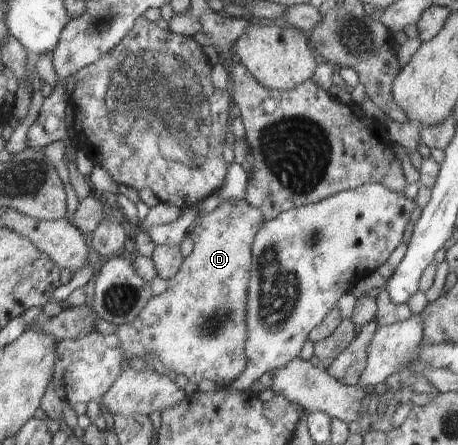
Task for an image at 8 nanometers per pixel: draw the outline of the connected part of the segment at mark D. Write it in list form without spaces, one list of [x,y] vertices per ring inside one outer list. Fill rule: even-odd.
[[[227,198],[202,220],[202,223],[189,230],[193,250],[183,258],[180,270],[169,280],[167,290],[159,296],[152,296],[131,323],[117,327],[115,335],[119,338],[124,369],[130,367],[127,361],[131,355],[142,359],[146,353],[152,353],[154,359],[163,362],[166,373],[181,373],[197,385],[203,379],[215,381],[219,385],[225,381],[229,385],[244,370],[246,291],[252,262],[252,245],[265,219],[261,210],[249,205],[244,199]]]

